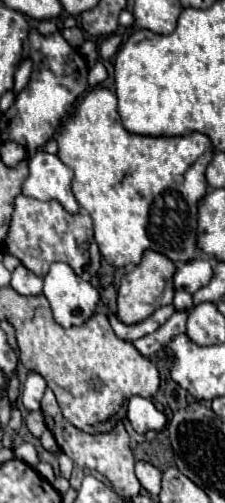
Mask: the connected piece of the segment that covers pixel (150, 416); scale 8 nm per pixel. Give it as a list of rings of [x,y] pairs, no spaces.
[[[132,396],[128,402],[128,420],[138,434],[146,434],[148,430],[162,430],[166,424],[166,416],[156,410],[152,400],[142,396]]]

